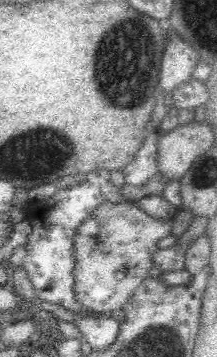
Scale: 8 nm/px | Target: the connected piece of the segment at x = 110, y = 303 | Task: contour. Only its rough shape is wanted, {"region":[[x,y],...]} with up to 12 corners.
{"region":[[103,202],[73,236],[82,309],[119,312],[172,221]]}

